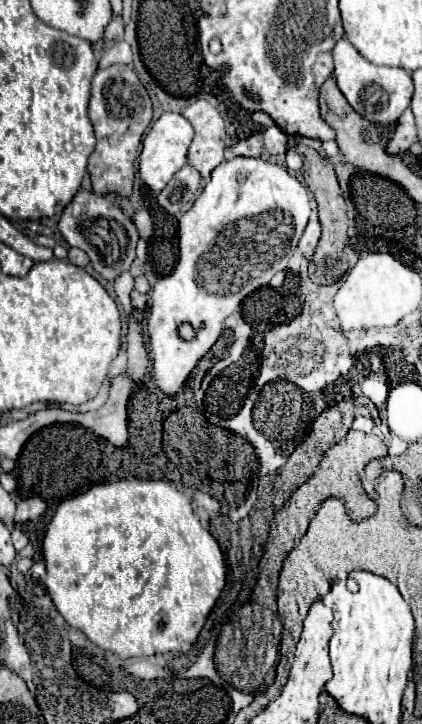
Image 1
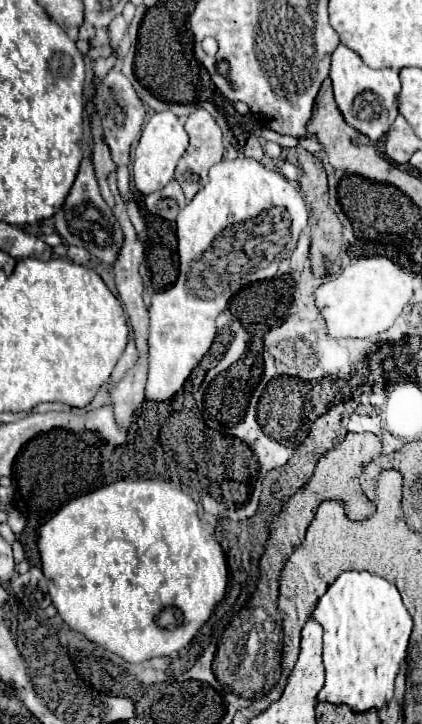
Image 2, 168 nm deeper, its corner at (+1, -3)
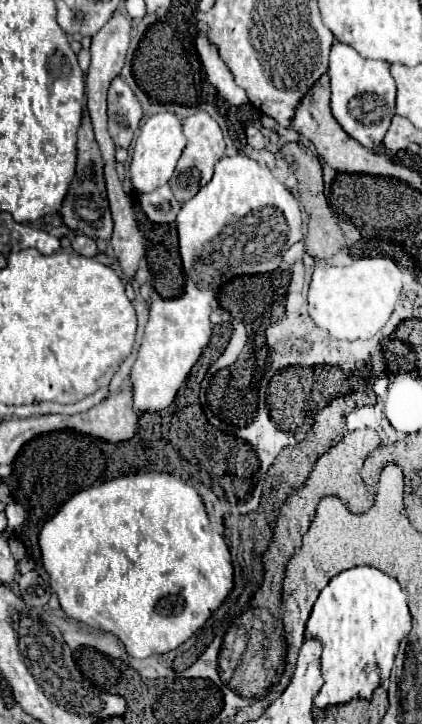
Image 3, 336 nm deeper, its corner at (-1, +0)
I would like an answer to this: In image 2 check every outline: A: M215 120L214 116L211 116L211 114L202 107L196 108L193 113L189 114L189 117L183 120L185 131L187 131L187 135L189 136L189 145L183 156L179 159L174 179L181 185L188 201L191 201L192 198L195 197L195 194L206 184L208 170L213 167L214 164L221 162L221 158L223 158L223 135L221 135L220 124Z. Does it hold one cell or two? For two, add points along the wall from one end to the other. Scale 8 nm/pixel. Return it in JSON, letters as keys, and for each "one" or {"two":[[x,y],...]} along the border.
{"A":"one"}

